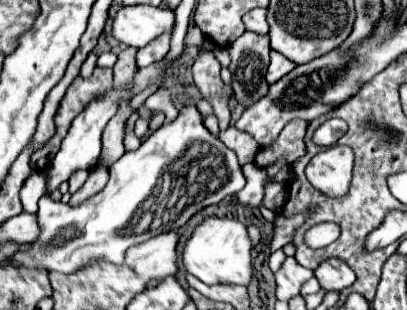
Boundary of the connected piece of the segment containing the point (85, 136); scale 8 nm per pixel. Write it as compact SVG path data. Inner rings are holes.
M113 88L107 96L99 98L99 100L93 100L71 124L63 144L61 144L61 150L57 152L57 156L53 158L51 166L49 166L49 182L47 182L47 192L53 192L55 188L59 188L61 182L65 182L75 170L89 170L97 164L97 158L99 158L99 152L101 152L101 132L105 128L105 124L109 122L109 118L117 112L117 106L119 106L119 100L121 96L125 94L127 90L117 90Z

